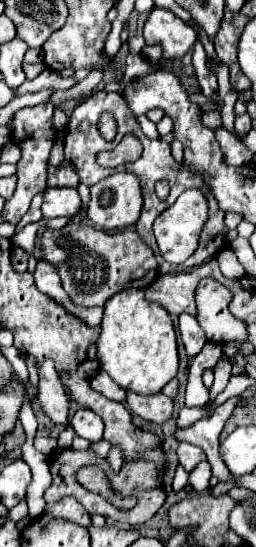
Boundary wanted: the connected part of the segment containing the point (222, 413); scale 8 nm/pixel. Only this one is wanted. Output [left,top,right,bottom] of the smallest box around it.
[176,395,240,481]

